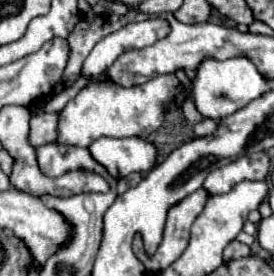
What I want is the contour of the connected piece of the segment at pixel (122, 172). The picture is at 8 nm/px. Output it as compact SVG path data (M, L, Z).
M99 138L89 152L117 180L131 172L149 172L157 156L155 146L143 138Z

